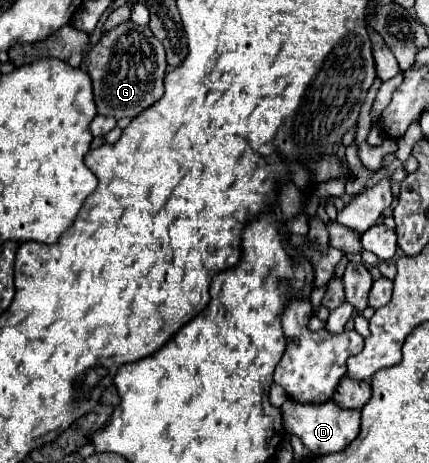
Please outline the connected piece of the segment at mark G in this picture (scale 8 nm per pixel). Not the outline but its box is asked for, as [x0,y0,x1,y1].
[85,21,167,119]

